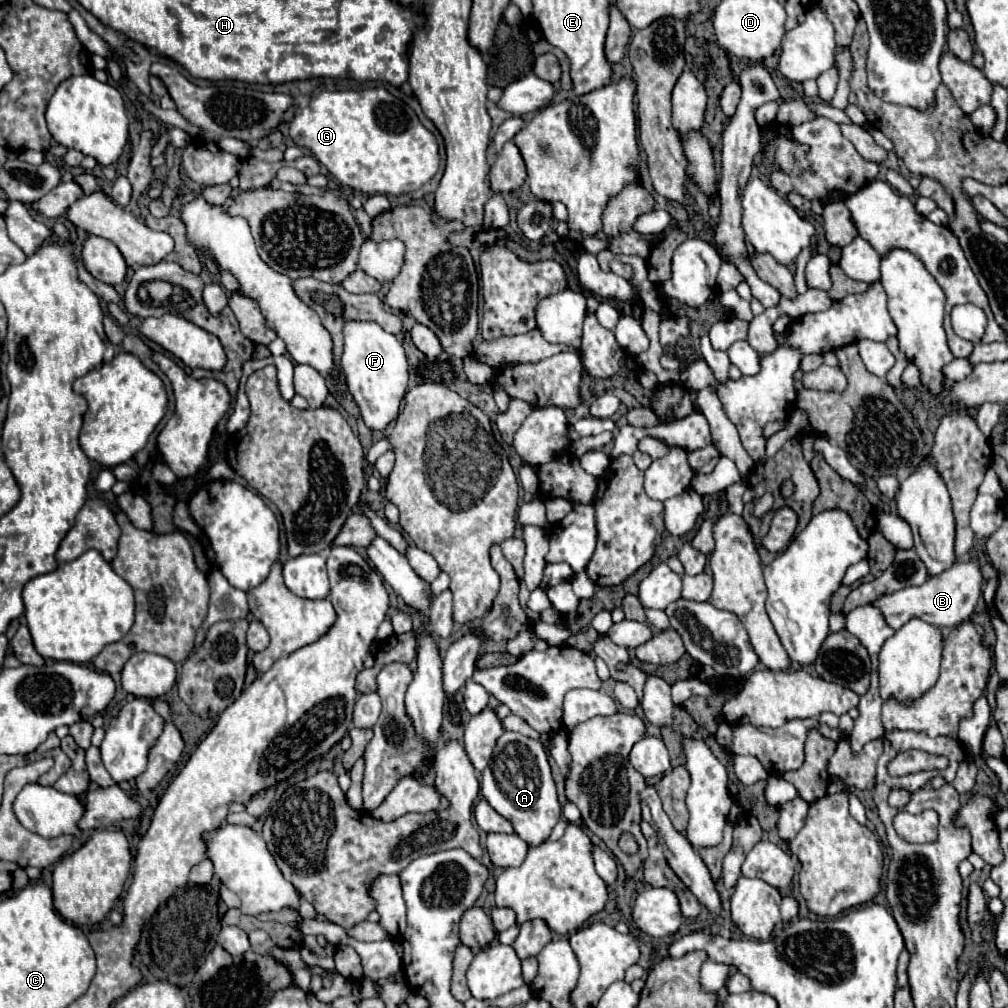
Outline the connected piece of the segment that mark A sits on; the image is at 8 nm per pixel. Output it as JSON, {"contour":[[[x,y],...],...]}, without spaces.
{"contour":[[[505,731],[495,745],[493,759],[481,777],[481,793],[487,803],[511,821],[515,833],[529,845],[543,843],[561,817],[557,789],[547,761],[545,747],[521,733]]]}

